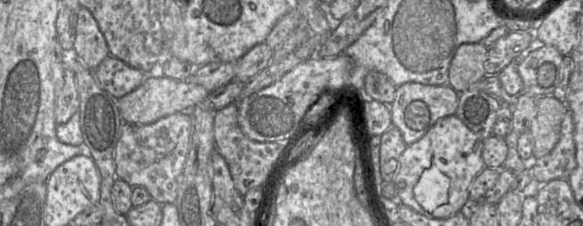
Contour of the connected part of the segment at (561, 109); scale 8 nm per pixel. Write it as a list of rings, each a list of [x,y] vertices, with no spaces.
[[[553,96],[537,98],[536,116],[530,127],[534,140],[533,159],[541,158],[554,149],[567,111],[566,102],[561,102]]]

